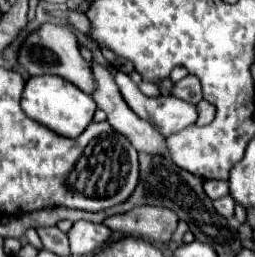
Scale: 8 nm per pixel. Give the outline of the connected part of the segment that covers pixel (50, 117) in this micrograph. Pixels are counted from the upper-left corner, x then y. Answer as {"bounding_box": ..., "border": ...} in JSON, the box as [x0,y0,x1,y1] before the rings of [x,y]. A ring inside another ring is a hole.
{"bounding_box":[22,75,96,139],"border":[[[40,75],[40,77],[30,77],[26,81],[24,95],[22,95],[22,109],[30,119],[46,125],[48,129],[52,129],[60,135],[66,135],[66,137],[74,139],[92,121],[92,115],[96,111],[96,103],[90,95],[82,93],[70,81],[66,81],[58,75]]]}

